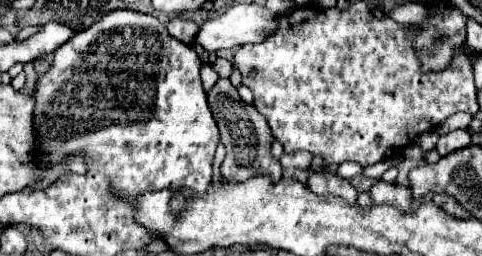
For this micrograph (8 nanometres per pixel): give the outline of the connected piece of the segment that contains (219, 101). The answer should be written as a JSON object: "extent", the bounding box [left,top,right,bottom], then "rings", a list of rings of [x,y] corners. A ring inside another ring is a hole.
{"extent":[208,79,282,183],"rings":[[[220,79],[216,83],[216,87],[208,93],[208,103],[210,109],[214,113],[214,119],[218,123],[220,129],[220,137],[222,143],[226,147],[226,159],[220,167],[222,177],[226,181],[248,181],[252,177],[256,177],[258,173],[266,173],[272,183],[282,179],[282,167],[278,161],[274,161],[272,153],[270,153],[270,145],[272,145],[272,131],[266,123],[266,119],[250,105],[244,105],[238,97],[238,91],[230,85],[230,79]]]}

